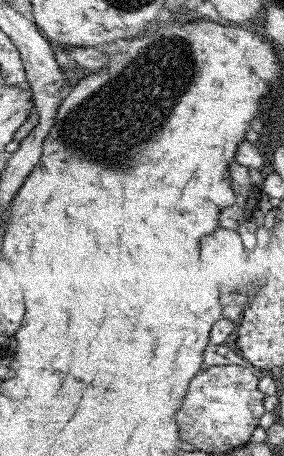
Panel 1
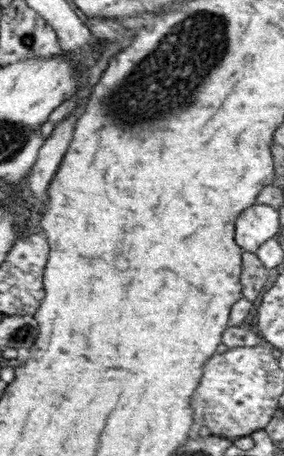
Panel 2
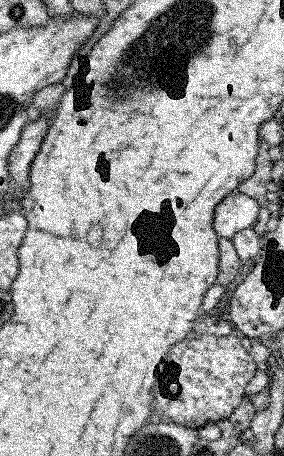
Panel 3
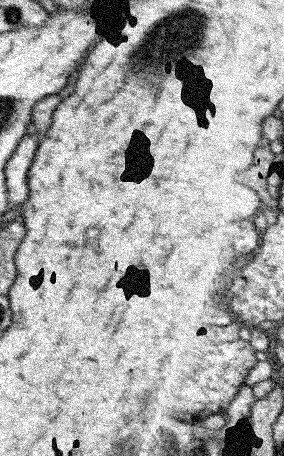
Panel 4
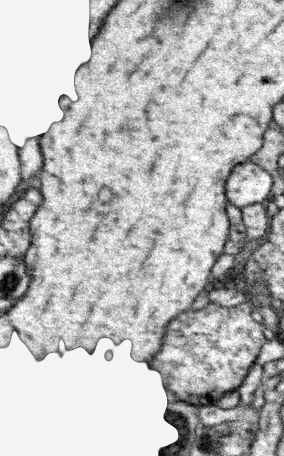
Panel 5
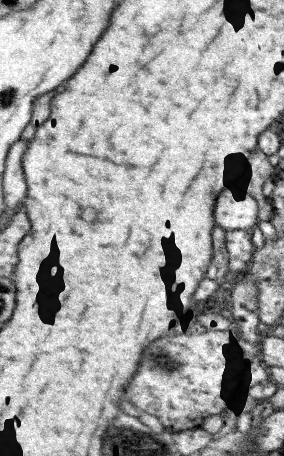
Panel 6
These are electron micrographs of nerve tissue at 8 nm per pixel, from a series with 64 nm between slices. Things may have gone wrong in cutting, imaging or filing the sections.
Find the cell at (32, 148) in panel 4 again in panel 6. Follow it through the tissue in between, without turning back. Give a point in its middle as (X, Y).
(15, 182)

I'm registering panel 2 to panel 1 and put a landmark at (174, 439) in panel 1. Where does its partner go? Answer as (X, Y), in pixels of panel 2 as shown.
(196, 421)

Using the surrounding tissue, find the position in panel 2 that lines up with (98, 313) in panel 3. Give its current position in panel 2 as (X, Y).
(124, 330)

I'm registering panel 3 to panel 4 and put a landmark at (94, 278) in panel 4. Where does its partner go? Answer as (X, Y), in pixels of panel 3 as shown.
(96, 270)

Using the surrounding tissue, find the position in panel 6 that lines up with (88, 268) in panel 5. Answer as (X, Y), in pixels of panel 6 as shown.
(74, 293)

